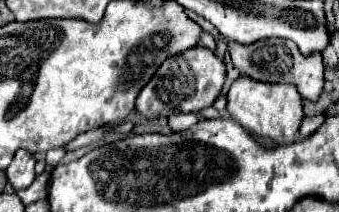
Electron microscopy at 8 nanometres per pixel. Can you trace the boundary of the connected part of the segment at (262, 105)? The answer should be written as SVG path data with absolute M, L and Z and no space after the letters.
M240 76L230 86L226 100L228 100L226 108L232 114L232 118L248 132L262 138L270 138L274 144L296 142L296 134L304 118L304 112L302 112L302 98L300 94L296 94L294 86L266 84L266 82L256 82L248 76Z

